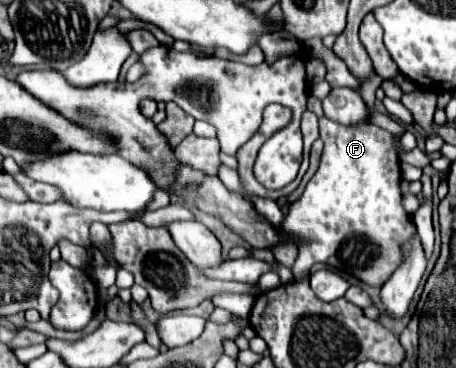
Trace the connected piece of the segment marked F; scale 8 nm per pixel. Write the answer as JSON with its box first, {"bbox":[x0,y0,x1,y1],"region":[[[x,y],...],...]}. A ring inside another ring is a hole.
{"bbox":[281,115,415,287],"region":[[[325,115],[319,119],[319,129],[325,143],[321,165],[307,183],[303,195],[295,203],[291,203],[289,213],[281,223],[285,233],[291,235],[299,247],[293,273],[301,275],[303,271],[309,271],[313,263],[325,263],[335,271],[357,277],[369,287],[381,287],[387,283],[387,277],[391,277],[391,273],[395,273],[395,269],[403,263],[401,245],[409,243],[411,237],[415,237],[415,223],[401,201],[403,195],[399,155],[393,145],[391,133],[371,123],[349,127],[339,125]]]}

